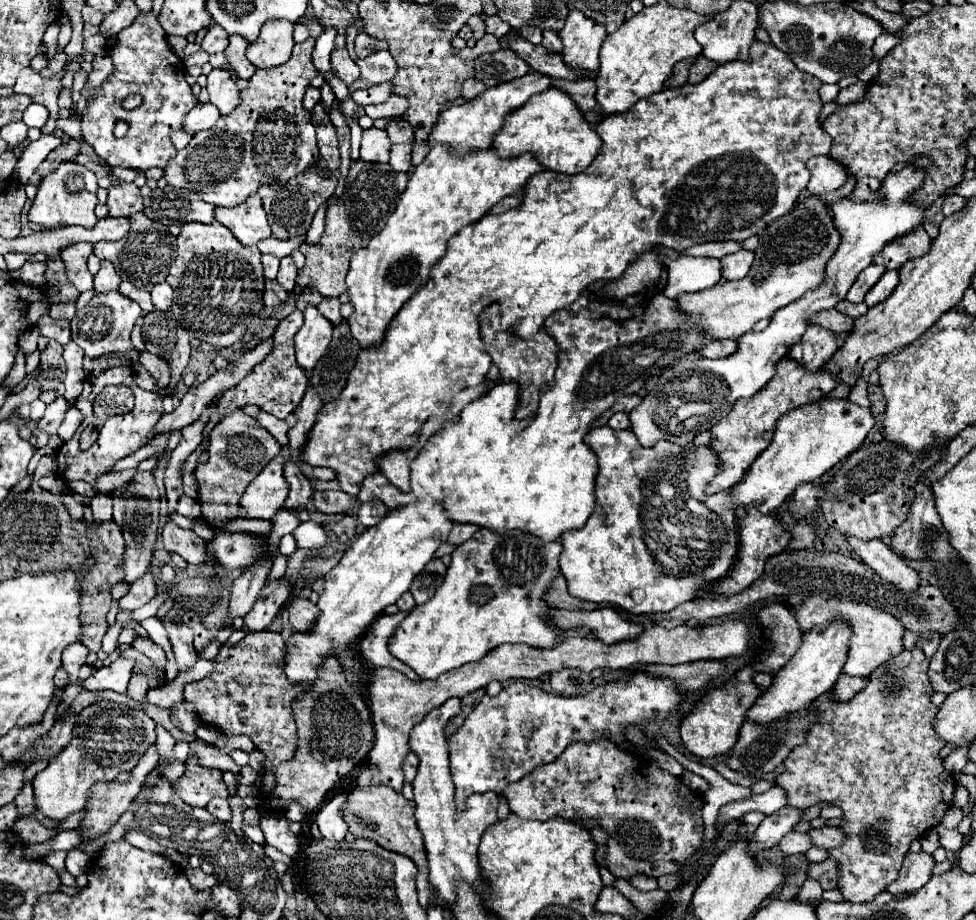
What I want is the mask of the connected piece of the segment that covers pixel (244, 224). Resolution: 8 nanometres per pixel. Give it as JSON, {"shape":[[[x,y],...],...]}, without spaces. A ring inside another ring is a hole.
{"shape":[[[252,193],[238,207],[232,207],[232,209],[216,207],[214,215],[216,215],[216,221],[226,225],[242,245],[252,247],[258,241],[272,237],[266,213],[262,209],[262,201],[256,193]]]}

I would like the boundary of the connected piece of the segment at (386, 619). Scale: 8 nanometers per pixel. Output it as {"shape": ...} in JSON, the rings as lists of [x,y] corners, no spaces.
{"shape":[[[402,611],[396,613],[396,615],[380,615],[370,625],[370,629],[364,633],[364,637],[360,639],[358,651],[360,651],[360,655],[364,659],[368,659],[368,665],[398,669],[398,671],[404,673],[409,679],[418,681],[419,677],[414,672],[414,669],[410,669],[406,663],[402,663],[400,659],[396,659],[390,653],[390,647],[388,647],[390,637],[394,635],[396,627],[400,625],[400,621],[404,617],[406,617],[406,613]]]}

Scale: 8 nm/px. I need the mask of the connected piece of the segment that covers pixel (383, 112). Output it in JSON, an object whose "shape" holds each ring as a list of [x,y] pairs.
{"shape":[[[390,95],[388,101],[380,103],[380,105],[368,105],[364,107],[366,115],[372,119],[380,119],[380,117],[396,117],[406,113],[408,109],[408,99],[402,95]]]}

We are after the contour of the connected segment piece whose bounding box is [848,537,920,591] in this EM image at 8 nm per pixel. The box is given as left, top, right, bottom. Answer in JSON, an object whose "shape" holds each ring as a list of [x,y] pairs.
{"shape":[[[848,537],[848,543],[866,565],[870,565],[884,581],[890,581],[896,589],[916,591],[916,587],[920,587],[918,573],[908,567],[906,561],[898,553],[894,553],[886,543],[878,539],[860,541],[856,537]]]}

